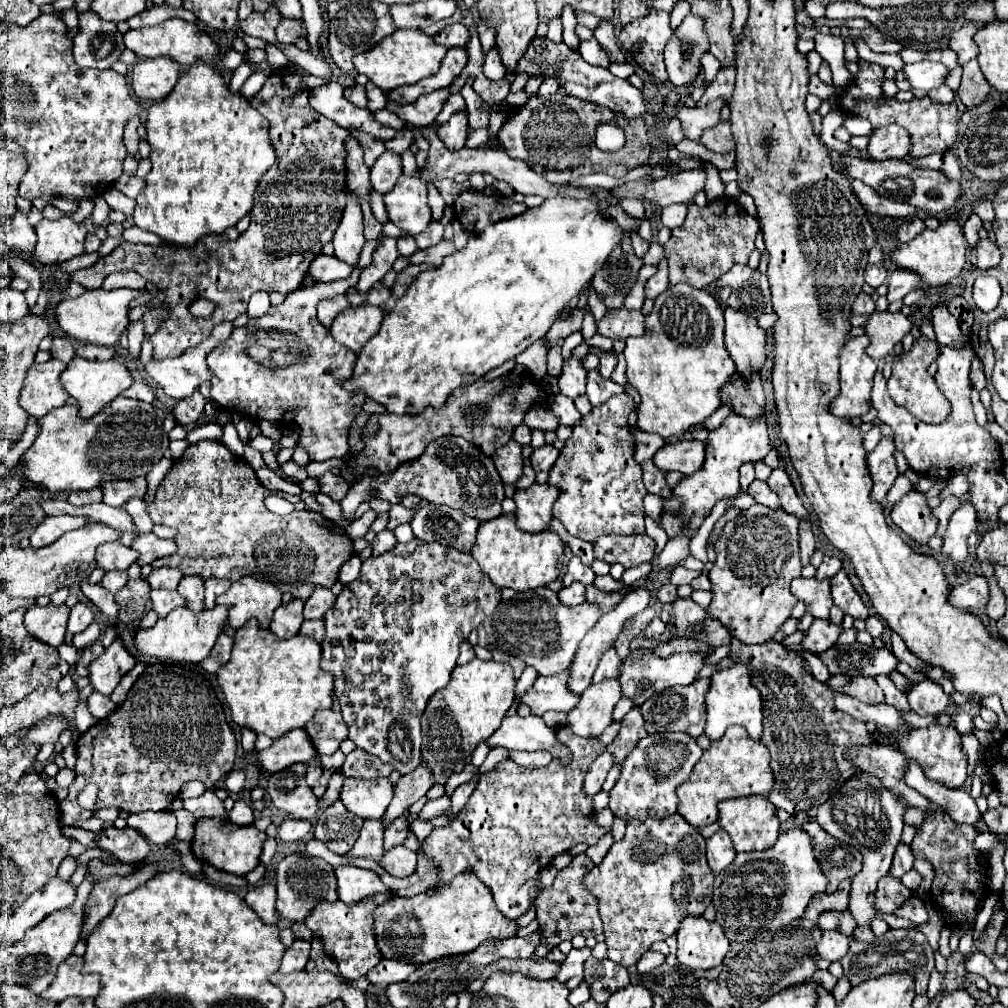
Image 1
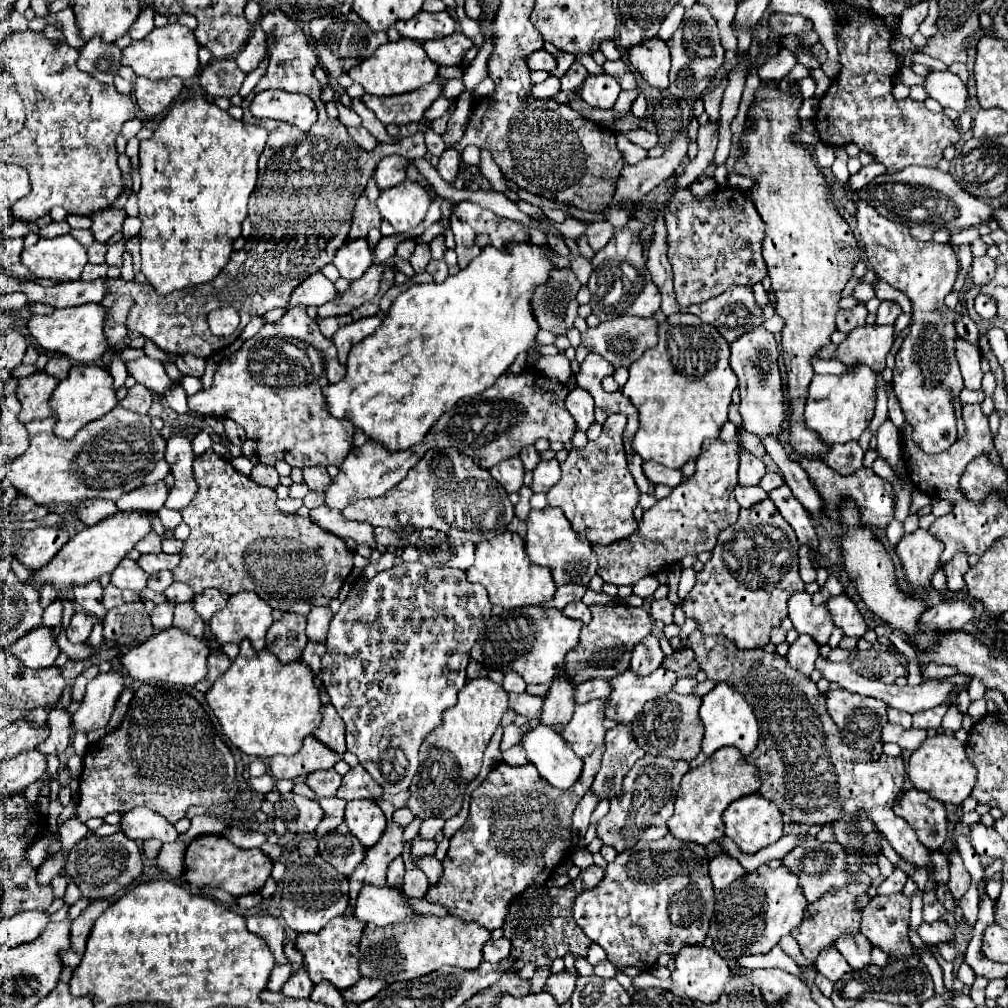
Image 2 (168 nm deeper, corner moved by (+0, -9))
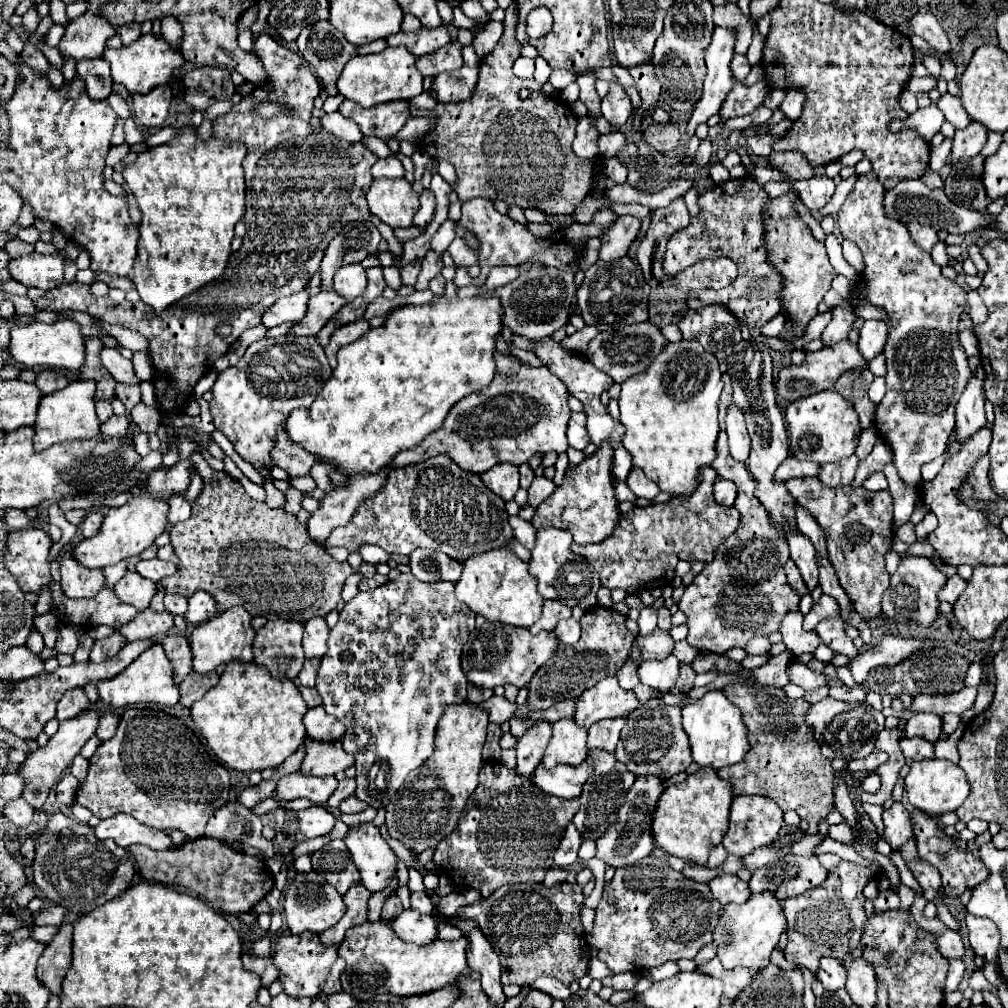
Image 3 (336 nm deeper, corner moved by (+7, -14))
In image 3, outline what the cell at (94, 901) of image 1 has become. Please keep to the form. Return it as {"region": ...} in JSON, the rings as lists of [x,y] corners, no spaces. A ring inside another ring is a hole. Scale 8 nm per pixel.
{"region":[[[61,924],[57,936],[47,944],[37,962],[37,980],[55,996],[61,992],[63,976],[71,966],[72,938],[73,926]]]}

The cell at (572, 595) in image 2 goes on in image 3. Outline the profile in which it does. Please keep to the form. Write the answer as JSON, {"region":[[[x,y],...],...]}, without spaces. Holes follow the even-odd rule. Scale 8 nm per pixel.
{"region":[[[545,600],[545,604],[543,604],[543,614],[541,614],[541,618],[529,628],[529,632],[531,632],[531,634],[537,634],[539,630],[551,632],[561,618],[571,618],[571,608],[565,608],[565,604],[557,604],[557,600]]]}

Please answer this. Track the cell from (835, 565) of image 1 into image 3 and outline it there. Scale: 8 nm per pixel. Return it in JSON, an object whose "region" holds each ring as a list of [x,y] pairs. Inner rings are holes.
{"region":[[[821,596],[821,600],[811,608],[811,612],[805,616],[805,630],[815,630],[815,626],[825,620],[825,618],[835,618],[839,616],[837,612],[837,604],[833,604],[833,600],[829,600],[829,596]]]}

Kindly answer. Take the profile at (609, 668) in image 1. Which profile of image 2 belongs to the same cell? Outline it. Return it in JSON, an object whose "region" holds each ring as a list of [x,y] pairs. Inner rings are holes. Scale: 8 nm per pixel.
{"region":[[[592,679],[592,681],[580,683],[578,693],[576,693],[576,703],[586,703],[590,699],[608,697],[612,693],[612,687],[608,683],[610,681],[606,681],[606,679]]]}

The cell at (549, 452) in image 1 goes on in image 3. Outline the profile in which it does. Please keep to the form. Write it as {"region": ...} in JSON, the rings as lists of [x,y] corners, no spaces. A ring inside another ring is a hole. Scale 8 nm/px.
{"region":[[[543,476],[535,478],[529,488],[529,506],[537,508],[545,498],[549,498],[553,494],[553,490],[555,490],[555,484],[551,480],[547,480]]]}

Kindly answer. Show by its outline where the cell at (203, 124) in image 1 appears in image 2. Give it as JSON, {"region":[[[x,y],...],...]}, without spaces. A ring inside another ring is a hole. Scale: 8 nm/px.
{"region":[[[198,95],[198,97],[188,97],[182,99],[178,103],[172,105],[172,109],[166,113],[166,117],[162,119],[162,123],[158,125],[158,129],[154,131],[152,139],[140,141],[140,177],[142,177],[142,187],[138,191],[138,217],[142,221],[142,229],[140,229],[140,237],[142,237],[142,271],[148,279],[150,285],[154,285],[154,289],[160,295],[172,293],[176,289],[184,289],[190,285],[200,285],[206,283],[210,279],[214,279],[224,265],[230,259],[232,253],[232,241],[240,237],[240,225],[246,219],[246,203],[250,193],[256,187],[256,179],[258,179],[258,159],[266,147],[268,141],[268,131],[264,131],[264,127],[252,125],[252,123],[244,123],[234,119],[228,111],[216,107],[212,101],[208,101],[206,97]]]}

